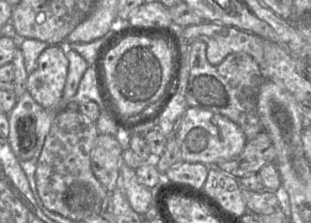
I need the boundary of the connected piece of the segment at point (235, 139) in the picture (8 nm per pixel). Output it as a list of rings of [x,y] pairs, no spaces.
[[[188,107],[174,136],[184,162],[216,165],[238,156],[247,142],[243,130],[233,121],[218,113]]]

